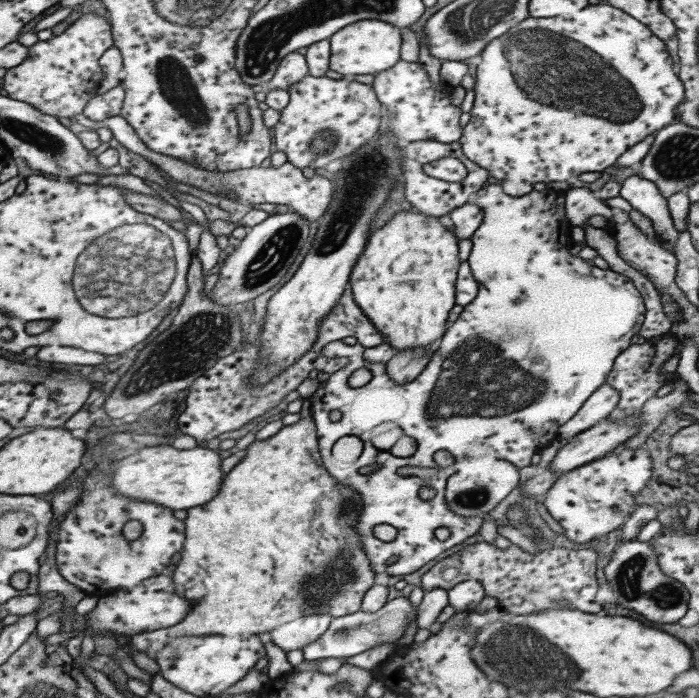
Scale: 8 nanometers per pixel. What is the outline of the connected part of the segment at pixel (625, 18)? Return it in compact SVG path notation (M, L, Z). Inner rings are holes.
M597 3L594 6L587 5L585 8L574 11L572 14L566 16L559 15L547 18L535 18L528 16L525 18L525 20L522 20L515 26L509 28L505 34L501 34L497 38L490 40L483 47L483 50L480 52L480 56L481 61L479 64L477 64L477 66L475 66L475 81L472 83L475 98L473 99L471 110L468 112L470 114L470 119L467 121L467 124L462 127L462 135L459 137L457 142L460 144L462 153L471 162L475 163L479 168L483 168L483 170L485 170L485 172L487 172L489 175L493 176L494 179L501 181L503 194L507 194L507 196L511 196L511 198L518 198L519 196L529 194L529 192L534 190L534 185L536 185L535 187L539 189L540 183L544 183L548 190L565 192L574 182L577 181L579 174L583 174L584 172L604 171L607 168L611 168L616 162L616 158L620 154L623 154L627 148L633 146L633 144L637 144L637 142L639 142L644 136L651 133L655 134L661 127L673 123L677 118L676 107L680 105L683 97L682 82L677 78L677 75L673 73L673 68L671 67L671 57L669 57L669 54L665 50L663 40L657 38L644 24L641 24L638 20L635 20L635 18L632 16L626 15L622 10L613 8L608 4Z

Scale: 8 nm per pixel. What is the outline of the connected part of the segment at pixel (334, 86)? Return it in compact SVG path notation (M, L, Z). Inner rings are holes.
M306 74L299 82L286 88L288 103L279 112L279 119L271 128L271 139L275 150L286 154L286 161L295 168L323 168L332 161L353 154L360 146L377 134L381 105L371 85L346 79L331 79L325 76Z

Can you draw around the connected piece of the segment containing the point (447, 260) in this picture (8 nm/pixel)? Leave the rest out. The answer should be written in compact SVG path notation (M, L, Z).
M417 211L395 212L381 228L369 232L366 239L367 244L361 256L348 274L347 285L352 299L373 324L373 328L384 336L383 343L395 348L396 353L415 347L433 352L445 333L448 312L454 305L454 282L460 265L457 238L441 226L439 218L425 216Z

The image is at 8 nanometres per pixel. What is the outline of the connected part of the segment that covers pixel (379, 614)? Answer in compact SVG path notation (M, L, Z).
M395 597L393 600L385 602L379 610L375 612L363 612L357 609L348 615L332 618L329 626L321 633L319 638L306 644L302 648L303 661L315 661L318 659L336 658L344 659L355 654L361 654L376 644L382 642L392 642L394 648L399 647L397 640L405 627L412 620L416 620L416 610L411 607L407 597Z

